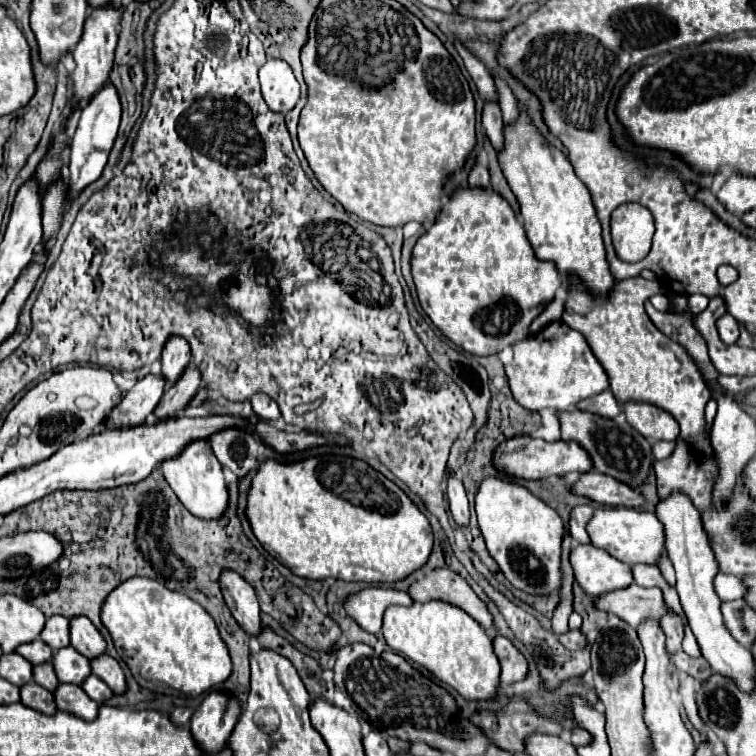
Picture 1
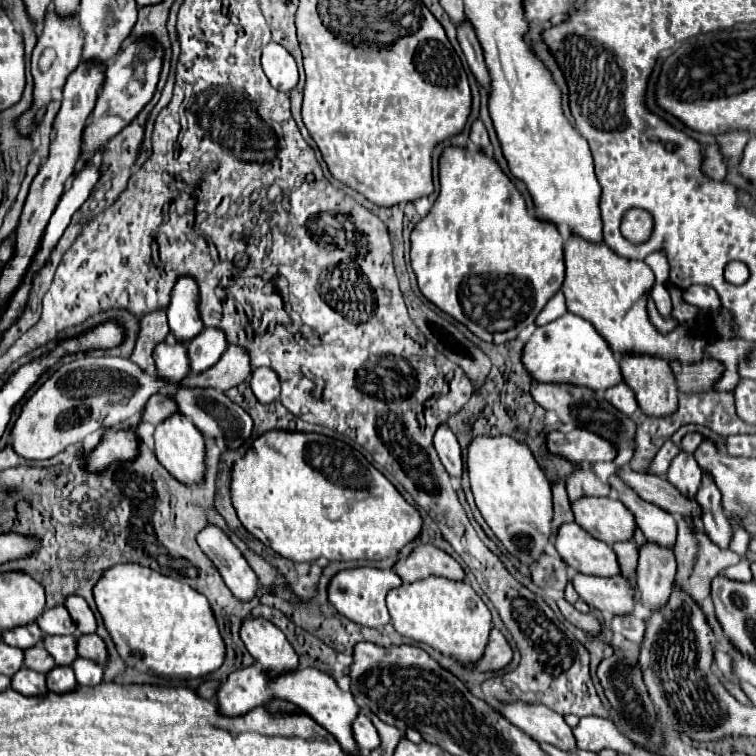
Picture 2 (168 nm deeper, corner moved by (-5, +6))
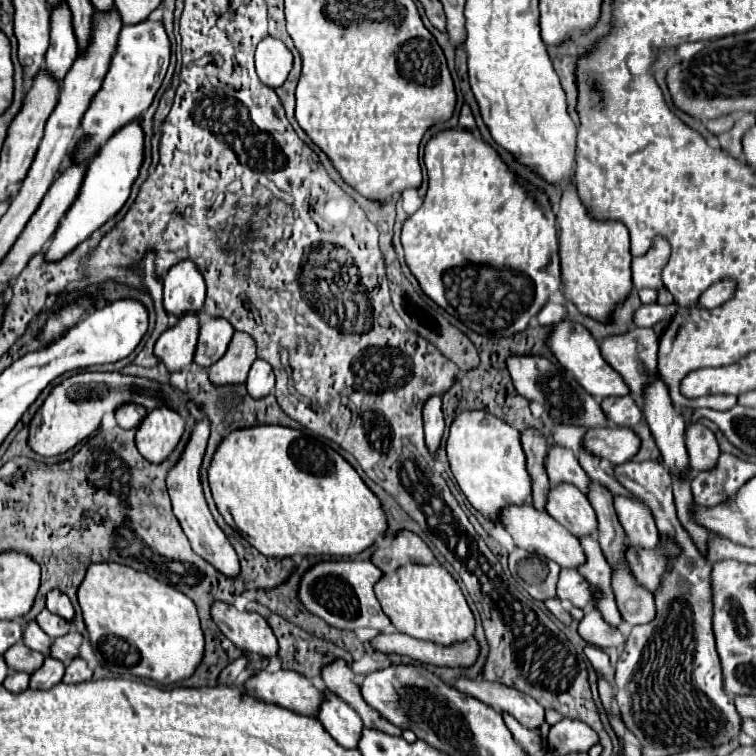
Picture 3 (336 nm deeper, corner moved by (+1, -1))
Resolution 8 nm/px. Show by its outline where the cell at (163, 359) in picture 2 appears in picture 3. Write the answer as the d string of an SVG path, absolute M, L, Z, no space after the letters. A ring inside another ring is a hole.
M195 312L183 314L173 328L165 330L157 344L155 354L169 372L183 370L193 362L199 336L199 316Z

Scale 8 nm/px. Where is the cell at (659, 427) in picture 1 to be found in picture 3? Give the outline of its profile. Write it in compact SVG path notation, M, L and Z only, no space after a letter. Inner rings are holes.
M633 328L625 334L607 336L599 344L603 358L625 378L637 398L651 374L657 372L657 346L659 336L653 328Z

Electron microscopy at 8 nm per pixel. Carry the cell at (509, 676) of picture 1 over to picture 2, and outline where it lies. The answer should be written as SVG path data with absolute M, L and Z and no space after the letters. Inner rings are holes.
M493 629L489 635L489 643L487 643L487 651L483 655L483 659L475 665L477 671L501 671L505 669L513 659L513 649L509 645L509 641L505 639L505 635L499 629Z

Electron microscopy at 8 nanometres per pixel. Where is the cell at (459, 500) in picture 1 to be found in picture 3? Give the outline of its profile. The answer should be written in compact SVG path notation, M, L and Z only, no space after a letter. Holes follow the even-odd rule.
M429 396L423 404L423 424L425 424L425 442L431 452L439 448L445 424L441 412L441 396Z

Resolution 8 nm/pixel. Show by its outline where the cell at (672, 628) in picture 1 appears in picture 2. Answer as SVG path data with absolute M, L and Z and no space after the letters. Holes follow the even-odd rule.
M675 515L677 523L679 523L679 535L677 535L677 543L673 547L675 559L677 559L677 575L675 575L675 587L681 587L699 607L703 603L705 597L709 597L709 589L711 589L711 579L725 567L739 563L743 557L729 551L729 549L721 549L715 547L715 543L711 543L711 539L707 539L707 535L691 535L691 531L687 531L687 523L683 523L683 517Z

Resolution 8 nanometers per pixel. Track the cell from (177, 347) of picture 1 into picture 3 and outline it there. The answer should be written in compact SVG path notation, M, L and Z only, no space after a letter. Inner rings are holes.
M181 260L171 266L163 276L163 286L163 304L169 314L179 318L185 312L201 312L205 302L205 280L195 262Z

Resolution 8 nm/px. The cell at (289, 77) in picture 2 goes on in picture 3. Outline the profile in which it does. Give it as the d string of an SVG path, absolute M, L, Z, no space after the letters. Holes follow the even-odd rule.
M267 36L259 42L255 50L255 64L261 82L271 88L277 88L287 80L287 74L291 72L293 54L279 38Z

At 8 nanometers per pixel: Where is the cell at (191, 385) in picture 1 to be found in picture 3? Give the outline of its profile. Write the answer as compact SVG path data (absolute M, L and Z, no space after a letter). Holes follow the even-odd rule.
M209 318L201 324L195 362L199 366L213 366L227 350L235 328L225 318Z

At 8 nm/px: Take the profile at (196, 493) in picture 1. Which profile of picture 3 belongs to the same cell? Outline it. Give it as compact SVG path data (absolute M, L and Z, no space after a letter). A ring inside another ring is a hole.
M157 406L153 410L147 410L147 416L137 426L137 450L149 462L163 462L179 442L183 426L183 416L169 406Z

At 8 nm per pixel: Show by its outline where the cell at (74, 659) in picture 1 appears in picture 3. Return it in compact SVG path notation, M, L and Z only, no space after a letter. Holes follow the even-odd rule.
M35 620L27 622L27 628L23 630L23 644L31 650L37 650L41 654L49 654L49 646L51 646L51 638L39 628L39 624Z

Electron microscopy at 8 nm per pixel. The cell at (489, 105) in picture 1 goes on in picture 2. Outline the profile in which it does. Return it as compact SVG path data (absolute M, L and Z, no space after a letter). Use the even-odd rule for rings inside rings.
M463 21L457 27L457 39L461 43L461 49L463 49L465 57L467 57L471 73L475 75L479 85L489 93L491 91L491 75L489 75L485 59L483 59L483 49L481 49L481 45L479 45L479 41L475 37L475 31L473 31L469 21Z

